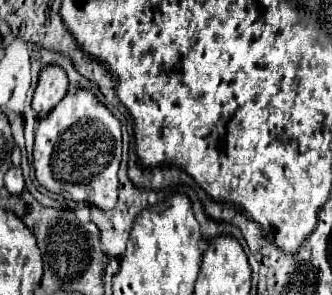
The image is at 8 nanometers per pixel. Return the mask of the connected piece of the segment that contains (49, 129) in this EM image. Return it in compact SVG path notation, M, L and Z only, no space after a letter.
M87 89L67 93L57 109L39 121L33 147L37 181L71 201L113 209L119 195L117 169L121 161L121 125L117 117Z

